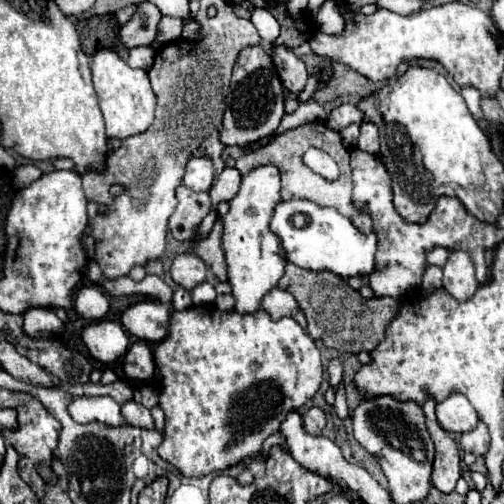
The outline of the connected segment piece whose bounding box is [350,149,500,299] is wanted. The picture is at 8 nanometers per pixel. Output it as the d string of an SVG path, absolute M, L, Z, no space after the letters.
M352 151L352 179L354 179L354 205L368 211L374 219L374 233L378 235L378 251L376 251L376 273L368 277L368 285L372 287L376 297L394 297L400 299L406 291L416 289L422 283L424 275L424 257L434 247L446 247L450 251L466 251L476 267L476 279L480 283L486 281L486 261L484 251L494 247L494 239L500 237L500 229L490 223L482 223L470 213L466 213L464 205L456 197L440 197L436 209L430 213L426 223L406 223L392 205L392 183L386 167L370 153Z

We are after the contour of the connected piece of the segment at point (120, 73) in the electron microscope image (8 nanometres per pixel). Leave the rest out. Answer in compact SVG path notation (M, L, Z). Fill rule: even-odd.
M100 49L92 57L90 67L92 67L92 79L94 79L94 89L98 95L100 111L106 123L106 135L116 137L116 139L126 139L126 137L146 131L150 123L154 121L154 107L156 107L156 97L150 89L148 73L144 69L128 67L126 61L120 59L110 49Z

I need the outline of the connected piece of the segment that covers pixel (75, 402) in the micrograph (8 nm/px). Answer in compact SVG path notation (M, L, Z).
M76 395L68 405L70 417L76 423L102 423L108 427L124 427L126 419L120 405L112 397L84 397Z

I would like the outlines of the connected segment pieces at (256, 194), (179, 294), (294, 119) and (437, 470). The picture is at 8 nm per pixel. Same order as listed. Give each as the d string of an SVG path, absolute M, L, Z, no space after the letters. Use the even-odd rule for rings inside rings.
M262 165L242 175L240 191L230 199L230 211L222 217L222 249L228 265L228 283L236 299L238 313L254 313L260 309L262 297L274 289L286 269L286 253L282 251L278 235L270 231L274 207L282 201L280 171L274 165Z
M178 287L178 289L174 291L174 299L172 299L172 303L174 303L174 309L188 309L188 307L192 305L190 293L188 293L186 289Z
M308 99L308 101L300 103L300 107L298 107L294 113L286 113L286 115L282 117L282 121L280 121L280 127L276 129L276 133L274 133L272 137L276 137L276 135L282 135L284 131L288 131L288 129L294 129L294 127L300 127L300 125L304 125L304 123L312 123L312 121L324 121L324 119L326 119L326 111L324 111L324 107L322 107L322 105L318 105L314 99Z
M428 399L424 403L424 415L426 415L426 425L428 431L432 435L432 441L436 445L436 457L434 457L434 471L432 471L432 481L458 481L462 477L462 469L460 469L460 453L458 453L458 445L454 443L452 437L448 437L448 433L440 427L440 423L436 421L436 413L434 413L436 403L432 399Z

